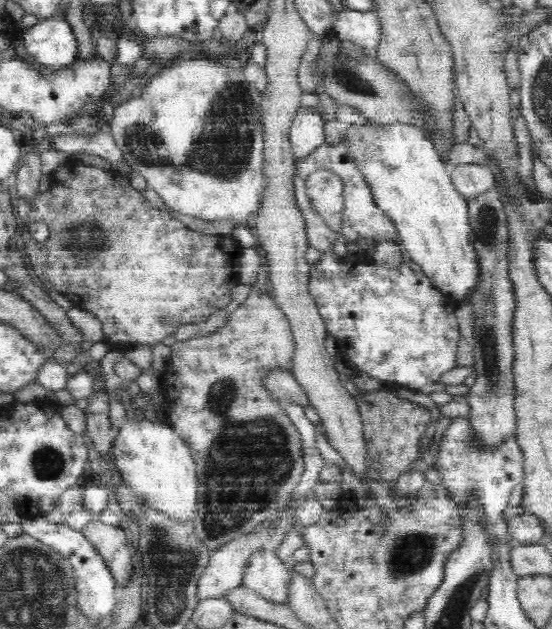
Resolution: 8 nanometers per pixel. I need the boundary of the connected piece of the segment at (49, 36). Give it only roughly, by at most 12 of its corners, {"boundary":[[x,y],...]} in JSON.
{"boundary":[[40,19],[18,35],[50,72],[79,61],[65,19]]}

